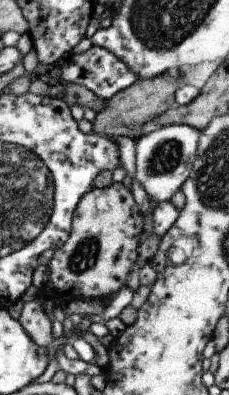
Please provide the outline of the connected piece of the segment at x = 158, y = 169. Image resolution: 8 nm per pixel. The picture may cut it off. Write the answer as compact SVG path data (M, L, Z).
M187 124L159 126L151 133L135 140L136 169L134 178L145 189L152 205L169 202L171 197L182 189L182 183L191 173L192 163L197 151L200 131Z

